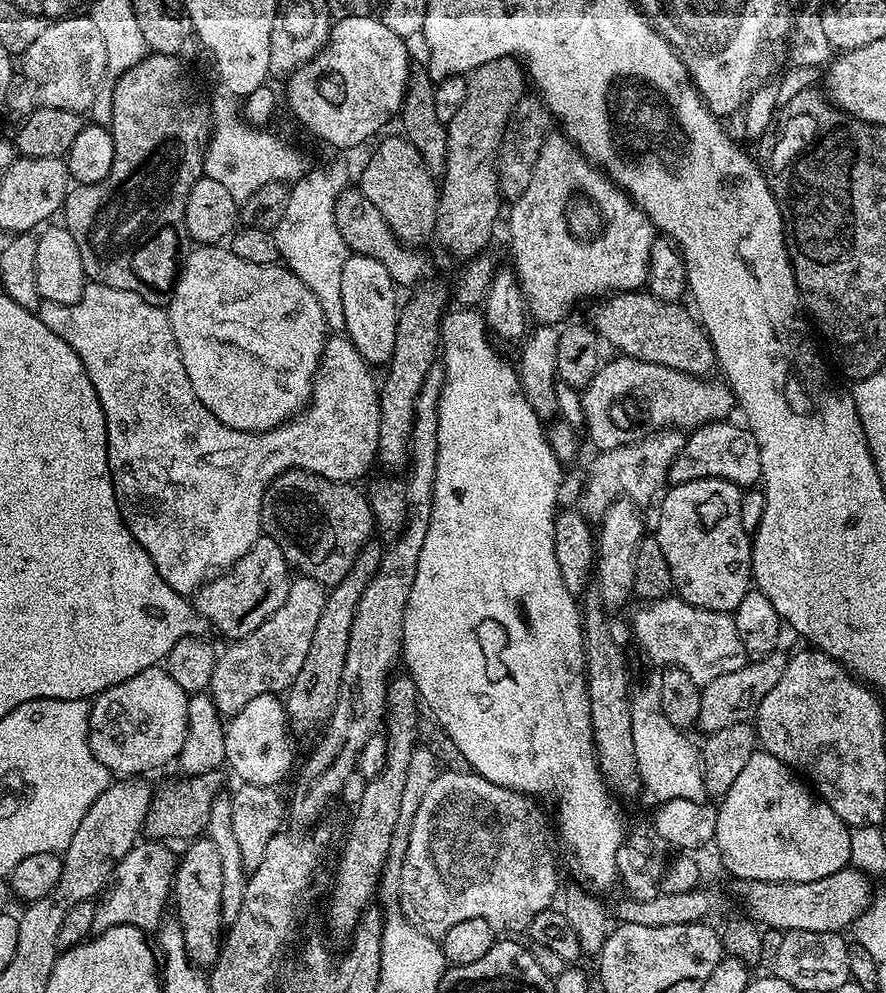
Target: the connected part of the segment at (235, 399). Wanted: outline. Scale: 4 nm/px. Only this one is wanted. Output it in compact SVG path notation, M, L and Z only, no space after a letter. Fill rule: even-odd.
M196 246L193 249L192 253L189 251L183 257L176 283L173 284L170 293L172 301L166 304L170 335L176 341L180 351L186 378L190 378L190 386L194 386L194 394L198 394L198 402L202 402L202 406L206 406L206 410L210 410L210 414L214 414L218 422L243 432L269 432L271 428L276 428L291 420L312 399L312 379L316 376L316 369L320 366L320 355L324 352L326 339L322 306L318 298L314 298L314 294L310 294L308 287L286 266L281 266L279 263L246 262L246 258L238 258L238 254L234 254L231 247L228 246Z

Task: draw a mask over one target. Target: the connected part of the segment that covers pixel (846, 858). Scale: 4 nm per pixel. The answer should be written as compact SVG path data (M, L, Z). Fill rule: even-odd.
M763 750L756 751L750 758L750 762L746 762L746 766L742 769L742 774L738 774L734 786L730 786L728 793L719 801L714 827L716 827L716 832L714 828L714 840L716 836L716 848L720 851L720 860L741 882L750 880L786 882L787 884L790 882L818 882L818 878L830 878L830 874L838 874L838 870L849 867L850 864L850 838L852 834L848 825L842 822L842 818L838 818L838 814L834 814L834 810L830 810L830 806L825 800L821 800L819 796L809 791L797 779L791 768L786 767L778 758L774 758L772 753Z

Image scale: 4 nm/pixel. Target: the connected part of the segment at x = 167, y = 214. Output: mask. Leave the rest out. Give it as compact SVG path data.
M149 54L144 57L138 66L126 70L122 75L115 77L114 86L111 85L112 93L112 122L110 131L112 141L114 141L114 162L110 166L110 174L102 178L102 182L93 184L76 184L69 187L68 194L64 198L62 205L62 224L68 228L70 234L74 236L74 241L78 244L78 251L82 258L84 275L91 283L110 286L114 290L130 290L131 292L143 293L144 284L131 272L130 263L127 257L128 251L135 247L142 239L147 239L148 232L156 232L164 220L172 220L172 216L184 216L186 198L194 186L194 182L204 175L204 154L206 151L206 141L210 135L210 124L208 128L208 116L204 113L202 105L196 101L196 96L192 93L192 84L188 81L188 76L184 73L184 68L179 64L176 56L161 56L159 54Z

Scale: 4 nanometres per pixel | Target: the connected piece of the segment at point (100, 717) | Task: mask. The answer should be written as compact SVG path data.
M160 666L142 670L142 674L134 674L134 678L126 678L126 682L107 688L91 701L88 714L88 745L94 758L98 758L108 772L120 778L136 778L171 760L173 763L186 742L188 697L189 693L184 692L182 686L178 686L178 682L174 682L168 671Z

